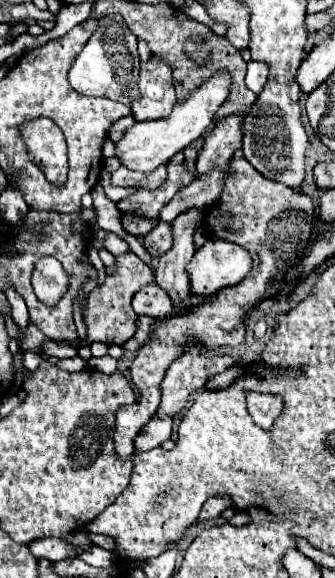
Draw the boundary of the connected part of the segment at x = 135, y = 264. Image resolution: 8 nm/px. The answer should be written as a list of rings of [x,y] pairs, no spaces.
[[[124,252],[114,258],[116,258],[116,270],[106,276],[102,286],[98,286],[96,290],[90,292],[90,302],[88,302],[86,316],[84,316],[84,324],[88,328],[86,338],[76,338],[70,342],[66,340],[64,344],[70,344],[74,348],[90,346],[92,342],[106,342],[106,344],[120,344],[122,346],[138,330],[138,316],[134,314],[130,300],[138,290],[156,282],[154,270],[146,262],[142,262],[134,252]]]

